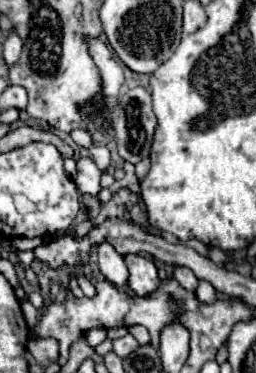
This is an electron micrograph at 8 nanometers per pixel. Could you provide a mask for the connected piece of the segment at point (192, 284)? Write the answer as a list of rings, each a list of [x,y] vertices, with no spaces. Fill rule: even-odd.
[[[174,268],[174,278],[178,280],[178,284],[182,288],[186,288],[188,292],[194,292],[198,286],[198,278],[192,274],[192,270],[188,268]]]

